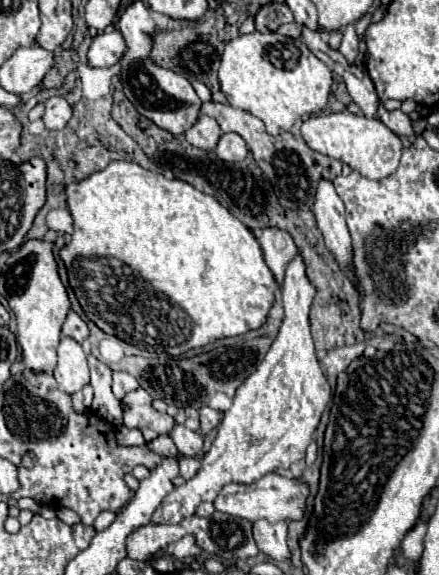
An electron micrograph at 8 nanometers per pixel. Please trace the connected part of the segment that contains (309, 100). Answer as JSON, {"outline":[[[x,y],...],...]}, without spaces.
{"outline":[[[252,32],[226,44],[218,80],[230,106],[254,114],[266,124],[268,134],[278,136],[290,130],[302,116],[324,112],[332,72],[302,40],[292,40],[276,32]]]}

